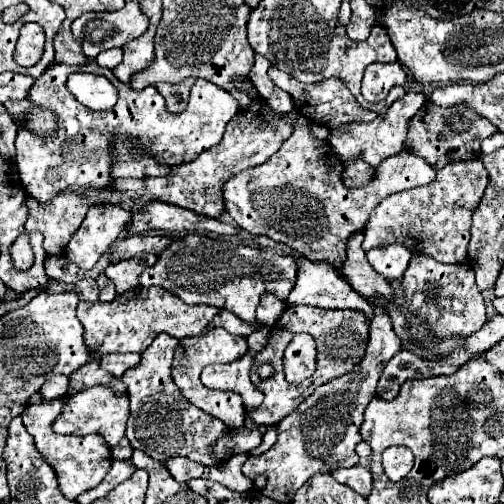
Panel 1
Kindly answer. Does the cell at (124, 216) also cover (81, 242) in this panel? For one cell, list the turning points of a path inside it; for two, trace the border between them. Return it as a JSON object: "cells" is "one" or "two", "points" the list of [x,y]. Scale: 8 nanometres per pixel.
{"cells":"one","points":[[100,236]]}

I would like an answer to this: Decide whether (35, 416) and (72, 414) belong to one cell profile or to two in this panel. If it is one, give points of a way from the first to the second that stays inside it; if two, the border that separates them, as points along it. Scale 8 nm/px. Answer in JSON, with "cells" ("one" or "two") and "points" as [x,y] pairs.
{"cells":"two","points":[[62,398],[64,400],[64,408],[60,416],[56,417],[56,420],[52,423],[52,429],[62,435],[101,435],[111,450]]}

